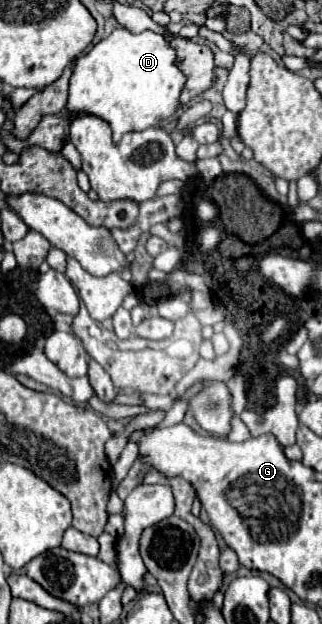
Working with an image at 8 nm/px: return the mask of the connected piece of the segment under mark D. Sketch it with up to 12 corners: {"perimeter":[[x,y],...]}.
{"perimeter":[[113,30],[73,62],[65,110],[123,134],[175,114],[185,84],[155,32]]}

